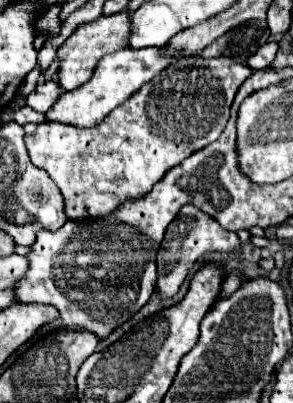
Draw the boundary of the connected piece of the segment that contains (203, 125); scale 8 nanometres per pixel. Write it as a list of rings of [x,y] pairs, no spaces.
[[[200,56],[182,58],[164,68],[156,78],[134,92],[126,104],[114,108],[106,120],[94,128],[70,128],[66,124],[50,122],[38,124],[34,134],[24,136],[28,156],[38,168],[46,170],[60,188],[64,196],[64,212],[68,218],[80,220],[86,216],[108,216],[118,204],[124,204],[124,200],[150,192],[150,188],[186,156],[218,140],[230,118],[232,100],[250,74],[250,68],[224,56],[212,60],[204,60]]]

